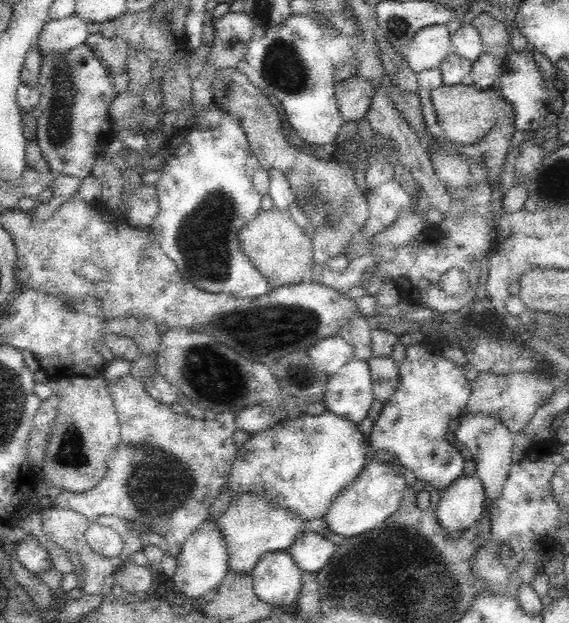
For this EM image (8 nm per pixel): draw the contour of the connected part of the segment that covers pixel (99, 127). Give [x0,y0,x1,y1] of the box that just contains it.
[36,48,116,180]

